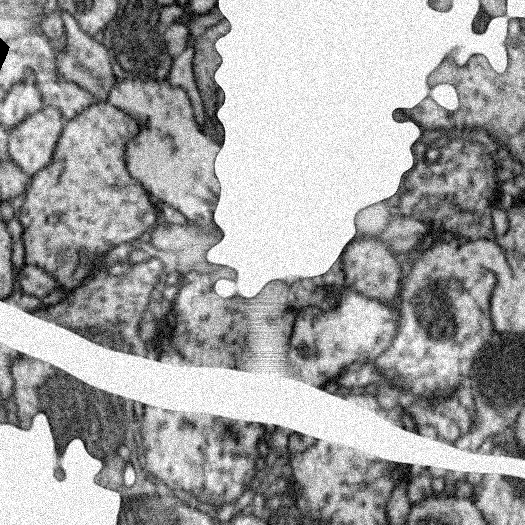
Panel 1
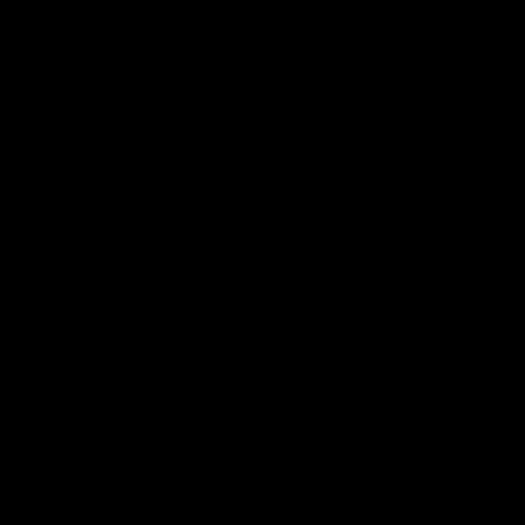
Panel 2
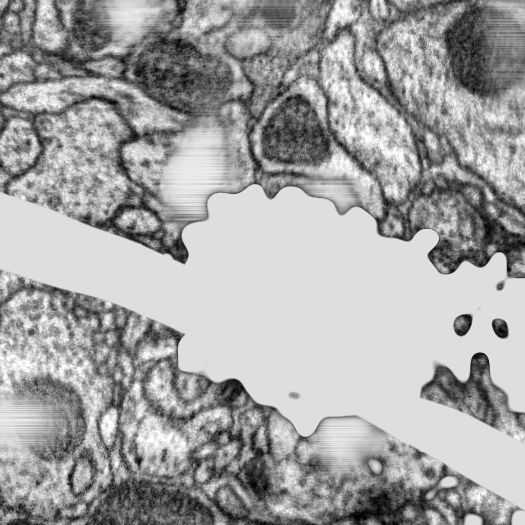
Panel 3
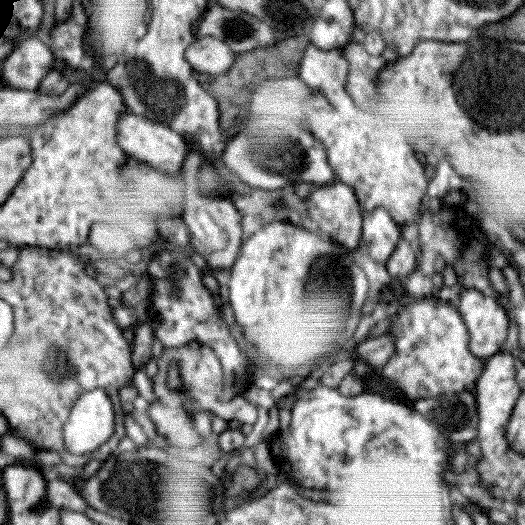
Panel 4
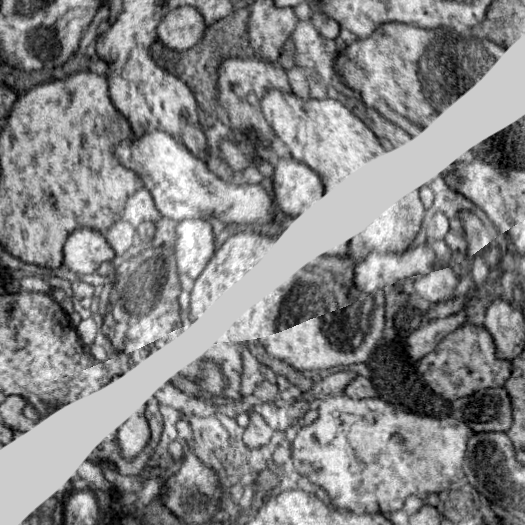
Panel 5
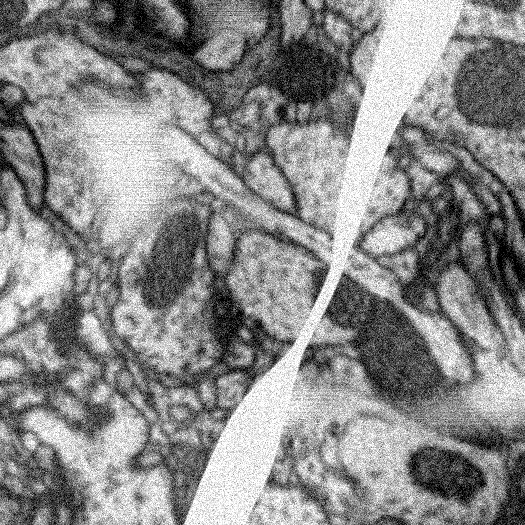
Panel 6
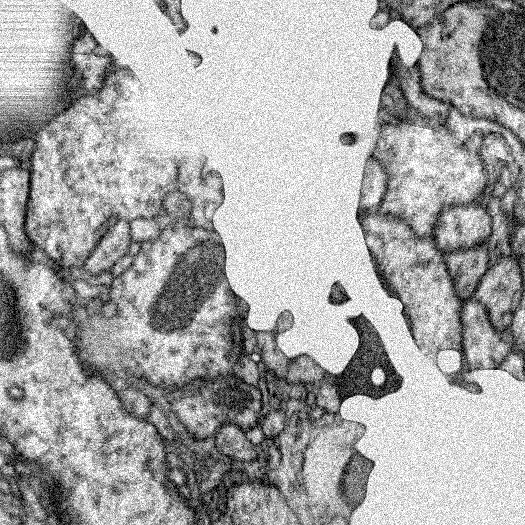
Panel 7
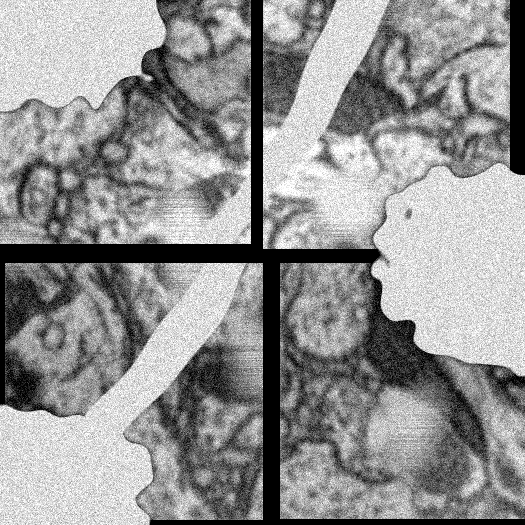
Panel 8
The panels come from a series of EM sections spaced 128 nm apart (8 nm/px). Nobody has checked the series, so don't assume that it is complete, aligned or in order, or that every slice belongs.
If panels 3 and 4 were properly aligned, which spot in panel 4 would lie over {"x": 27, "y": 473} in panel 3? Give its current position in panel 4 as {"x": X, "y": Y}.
{"x": 26, "y": 416}

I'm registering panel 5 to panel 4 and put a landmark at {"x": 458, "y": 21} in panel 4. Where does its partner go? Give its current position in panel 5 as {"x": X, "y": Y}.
{"x": 419, "y": 9}

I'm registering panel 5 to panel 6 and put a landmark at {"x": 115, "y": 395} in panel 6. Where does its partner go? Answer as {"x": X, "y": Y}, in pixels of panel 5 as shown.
{"x": 150, "y": 406}

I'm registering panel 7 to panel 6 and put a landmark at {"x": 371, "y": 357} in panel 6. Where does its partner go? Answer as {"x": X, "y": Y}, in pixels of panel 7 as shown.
{"x": 352, "y": 373}

